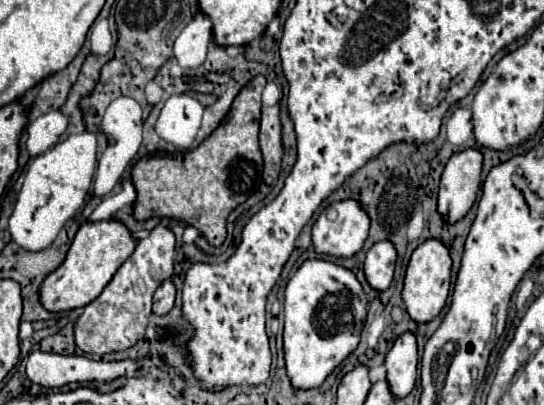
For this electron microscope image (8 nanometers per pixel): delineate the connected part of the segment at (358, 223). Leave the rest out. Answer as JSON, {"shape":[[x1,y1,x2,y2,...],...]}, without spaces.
{"shape":[[344,199,332,203,312,225,312,243,318,253,352,257,368,237,370,217,360,201]]}

